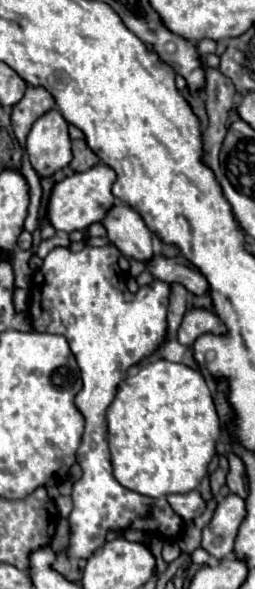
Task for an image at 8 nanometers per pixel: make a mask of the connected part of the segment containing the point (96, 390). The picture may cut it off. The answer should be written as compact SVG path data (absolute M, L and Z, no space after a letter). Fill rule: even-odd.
M112 244L82 248L80 252L56 246L44 258L40 268L42 280L34 286L38 296L30 302L34 330L62 334L82 372L82 390L76 396L76 406L86 420L82 444L76 452L82 478L74 484L74 510L68 518L72 526L68 554L74 558L88 558L106 542L106 532L112 528L156 532L160 538L174 538L182 528L182 520L174 514L166 498L148 498L128 490L112 474L112 458L106 440L106 410L116 396L120 380L126 378L128 368L150 356L164 342L166 312L172 292L170 284L154 280L154 292L132 294L118 266L120 256L122 254ZM48 312L50 322L46 320Z

